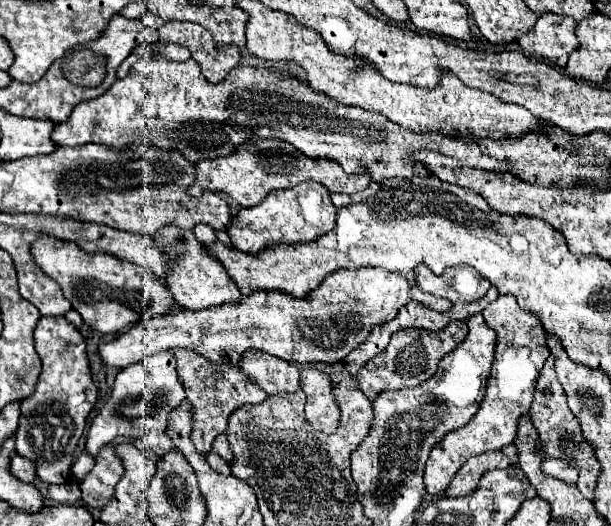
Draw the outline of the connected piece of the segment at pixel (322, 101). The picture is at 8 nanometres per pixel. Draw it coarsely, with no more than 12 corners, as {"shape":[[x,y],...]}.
{"shape":[[134,63],[56,125],[64,147],[152,143],[194,163],[258,137],[376,183],[428,175],[418,135],[290,71]]}

